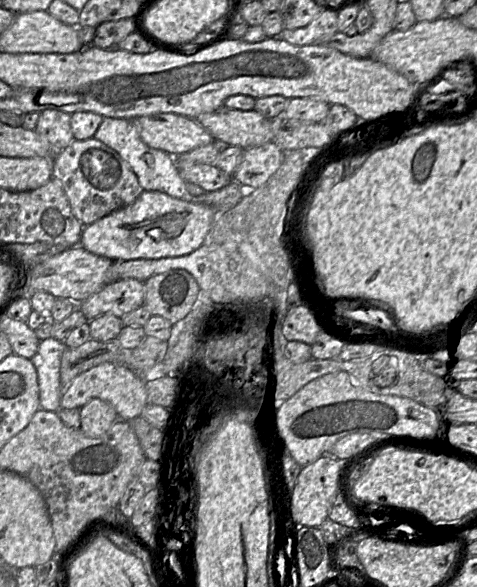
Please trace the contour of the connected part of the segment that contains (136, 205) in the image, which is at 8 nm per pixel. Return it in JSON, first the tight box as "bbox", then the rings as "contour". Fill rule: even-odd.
{"bbox":[79,190,216,262],"contour":[[[144,190],[132,204],[84,227],[79,245],[114,262],[183,256],[203,244],[215,219],[216,210],[211,206]]]}

